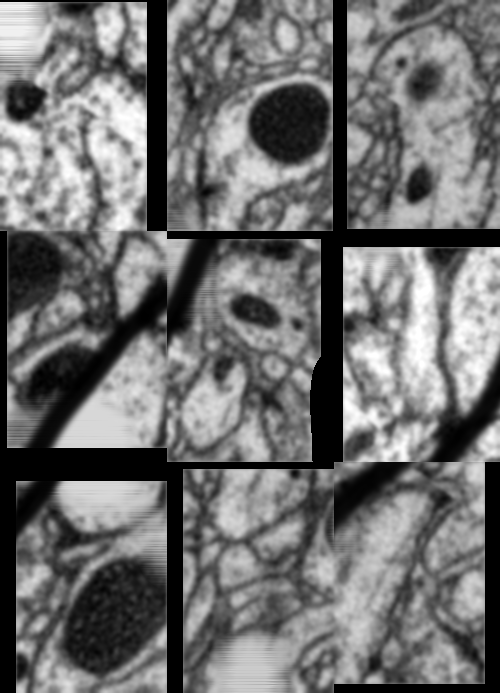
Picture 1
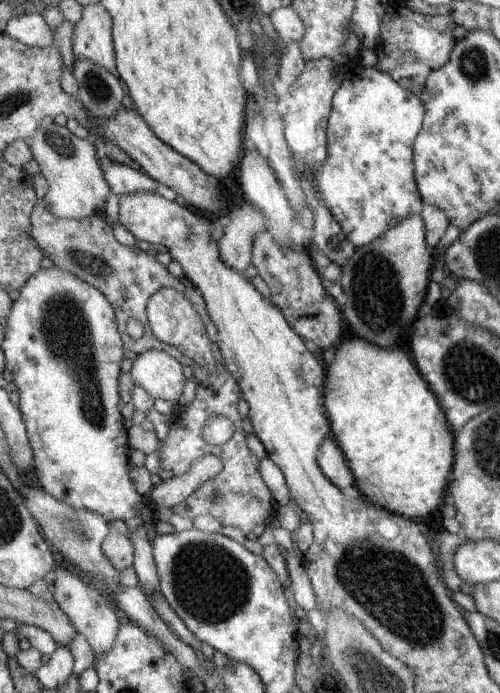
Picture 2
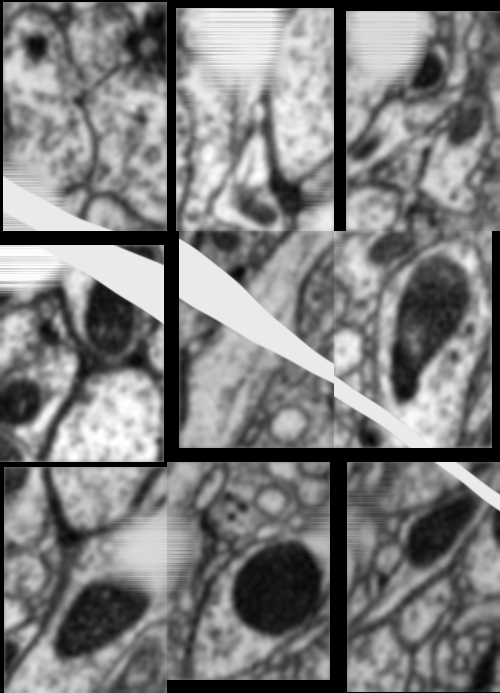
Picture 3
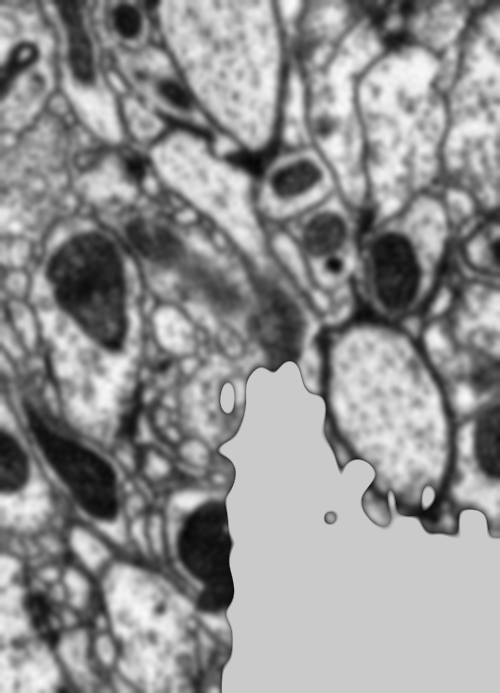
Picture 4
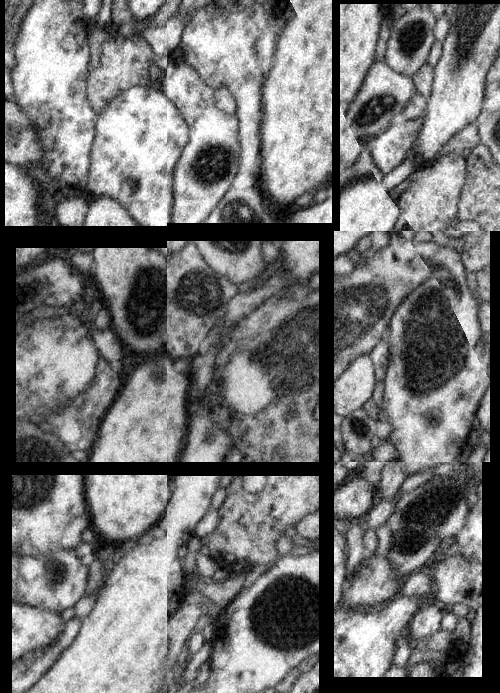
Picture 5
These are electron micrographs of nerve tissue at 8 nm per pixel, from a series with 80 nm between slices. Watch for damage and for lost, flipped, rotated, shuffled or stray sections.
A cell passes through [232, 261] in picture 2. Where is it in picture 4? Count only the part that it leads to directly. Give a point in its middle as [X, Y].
[296, 180]

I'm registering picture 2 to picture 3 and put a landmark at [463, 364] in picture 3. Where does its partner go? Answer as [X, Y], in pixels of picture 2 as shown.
[31, 385]

